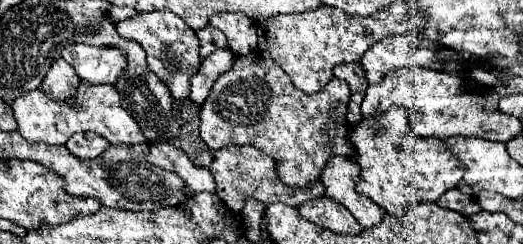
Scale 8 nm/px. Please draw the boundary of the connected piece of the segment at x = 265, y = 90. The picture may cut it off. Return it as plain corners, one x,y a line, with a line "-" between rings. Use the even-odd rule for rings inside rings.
254,50
246,56
238,56
234,66
224,72
210,90
210,96
200,112
200,138
210,148
224,148
230,144
250,144
268,156
274,158
278,164
278,178
288,188
310,188
320,178
322,168
326,166
330,156
354,156
356,150
348,140
348,100
350,88
344,80
332,78
320,92
306,94
290,82
286,72
264,52

